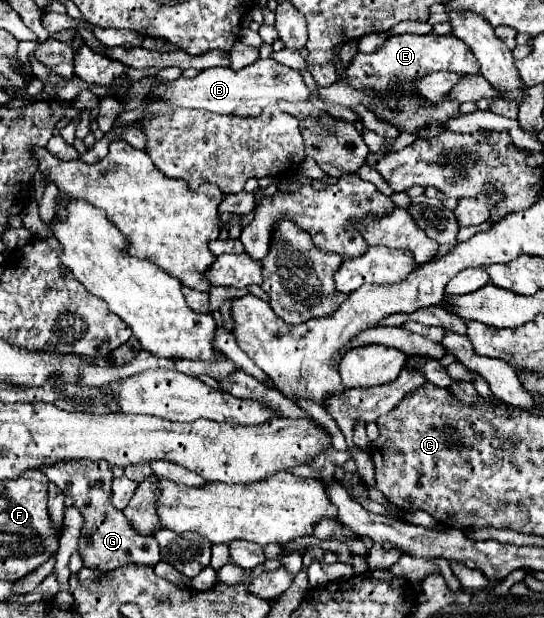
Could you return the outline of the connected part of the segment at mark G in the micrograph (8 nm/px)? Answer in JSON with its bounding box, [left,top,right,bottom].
[41,461,161,571]

